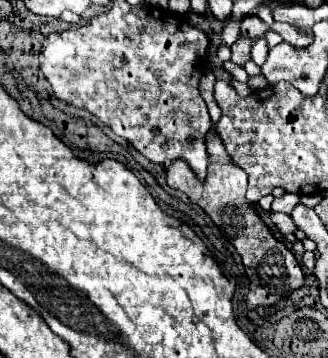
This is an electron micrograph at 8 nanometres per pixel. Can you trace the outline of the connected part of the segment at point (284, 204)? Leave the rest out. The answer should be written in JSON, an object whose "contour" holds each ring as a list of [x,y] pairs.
{"contour":[[[286,193],[284,197],[280,197],[280,199],[274,199],[272,201],[272,211],[280,211],[280,213],[292,213],[292,209],[296,207],[296,203],[298,203],[298,195],[294,195],[294,193]]]}

